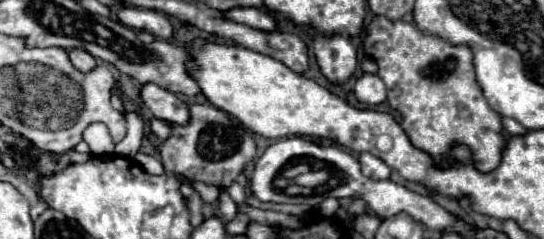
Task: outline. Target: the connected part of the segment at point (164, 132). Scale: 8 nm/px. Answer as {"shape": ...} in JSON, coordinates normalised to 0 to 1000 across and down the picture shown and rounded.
{"shape":[[[287,494],[281,498],[274,510],[278,548],[298,586],[309,577],[313,569],[311,519]]]}

